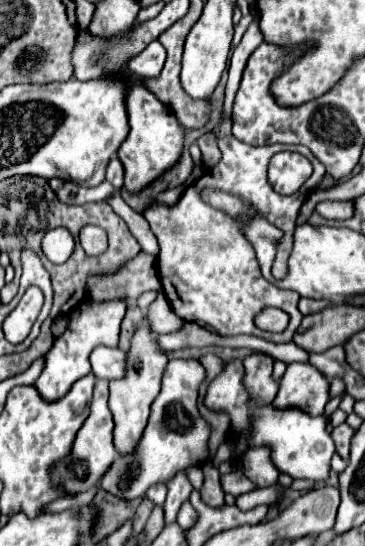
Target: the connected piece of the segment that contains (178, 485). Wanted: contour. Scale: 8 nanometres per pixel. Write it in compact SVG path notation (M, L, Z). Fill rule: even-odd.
M184 470L178 472L166 486L168 486L168 498L166 498L166 506L164 506L164 524L172 524L172 522L176 522L180 502L184 504L184 500L188 500L192 486L190 486Z

